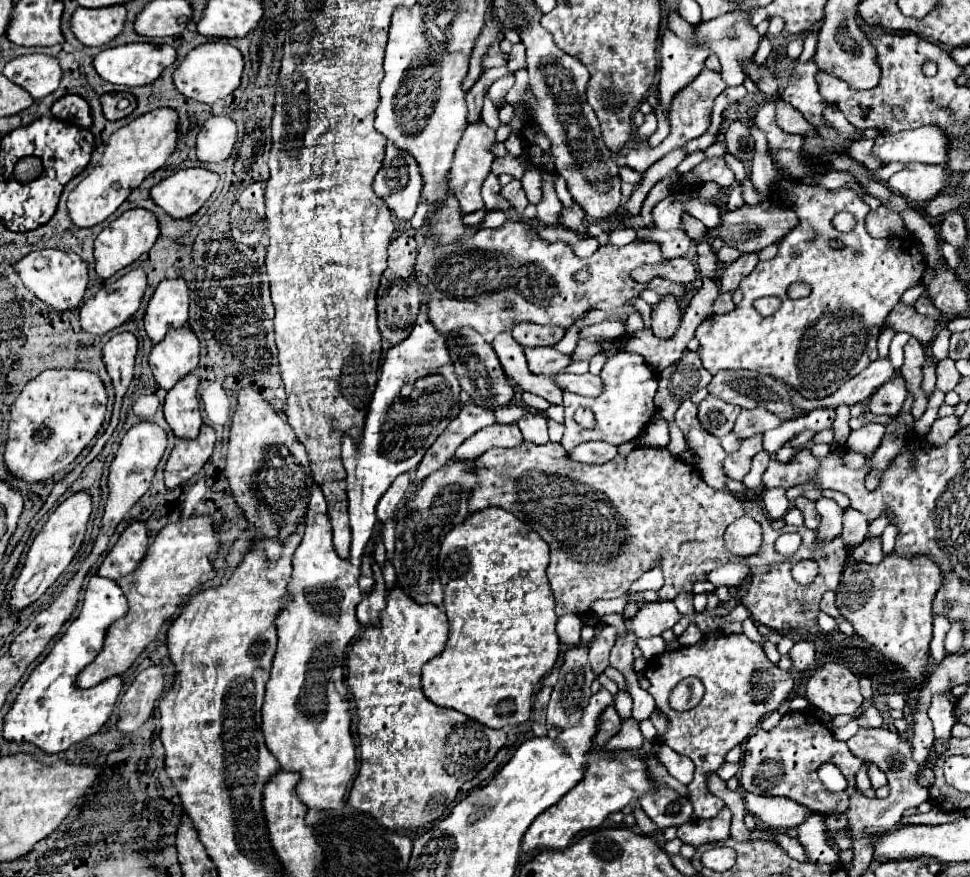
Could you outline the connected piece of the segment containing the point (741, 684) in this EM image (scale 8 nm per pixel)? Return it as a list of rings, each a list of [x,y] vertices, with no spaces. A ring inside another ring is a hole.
[[[742,633],[716,635],[690,647],[664,651],[652,659],[644,677],[650,677],[650,695],[654,697],[656,707],[668,717],[668,731],[658,737],[658,741],[670,745],[676,753],[690,757],[696,765],[694,777],[700,781],[704,775],[716,771],[724,763],[724,755],[740,745],[766,715],[776,711],[794,687],[792,673],[774,665],[766,657],[762,645],[750,641]],[[686,677],[698,677],[704,683],[706,693],[694,709],[674,711],[670,707],[670,693]]]

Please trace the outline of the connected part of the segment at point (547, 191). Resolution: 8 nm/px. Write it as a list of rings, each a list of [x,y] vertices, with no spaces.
[[[542,183],[542,201],[538,203],[537,218],[544,225],[558,225],[558,215],[562,213],[562,203],[554,193],[552,183]]]

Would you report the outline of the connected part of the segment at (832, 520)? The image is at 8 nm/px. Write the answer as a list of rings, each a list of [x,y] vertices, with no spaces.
[[[818,499],[816,511],[820,513],[820,527],[816,529],[820,541],[830,541],[842,533],[842,509],[834,499]]]

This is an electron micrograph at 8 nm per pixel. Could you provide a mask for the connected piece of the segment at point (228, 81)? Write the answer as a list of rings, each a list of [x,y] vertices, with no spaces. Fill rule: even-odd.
[[[210,41],[210,43],[198,45],[186,55],[186,59],[174,71],[174,85],[182,95],[212,105],[218,99],[228,97],[234,89],[238,89],[242,71],[244,71],[244,57],[240,49],[232,47],[230,43]]]

